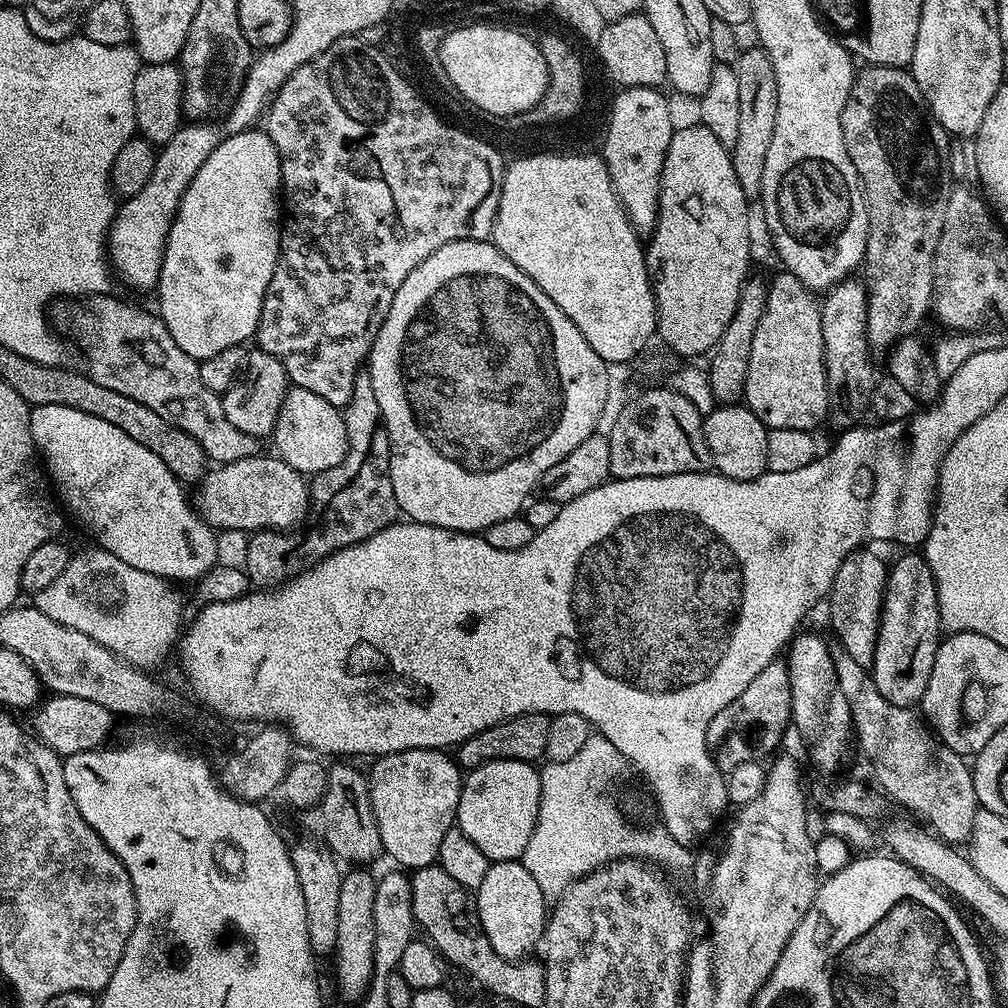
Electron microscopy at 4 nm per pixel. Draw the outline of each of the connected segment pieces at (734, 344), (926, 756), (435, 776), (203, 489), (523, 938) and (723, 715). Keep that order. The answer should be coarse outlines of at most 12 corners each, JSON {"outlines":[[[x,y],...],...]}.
{"outlines":[[[749,275],[706,364],[716,402],[744,395],[768,285]],[[831,645],[883,795],[945,844],[971,841],[969,761]],[[447,751],[379,757],[367,773],[393,865],[425,868],[456,824]],[[279,456],[205,471],[194,507],[213,530],[305,523],[309,481]],[[520,860],[489,863],[474,890],[490,946],[523,960],[550,915]],[[773,662],[714,714],[706,743],[727,774],[777,751],[790,674]]]}

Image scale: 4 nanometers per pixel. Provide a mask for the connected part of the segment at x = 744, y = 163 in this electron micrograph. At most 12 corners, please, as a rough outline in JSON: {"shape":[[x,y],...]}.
{"shape":[[745,47],[738,73],[738,138],[730,151],[756,198],[778,118],[767,52]]}

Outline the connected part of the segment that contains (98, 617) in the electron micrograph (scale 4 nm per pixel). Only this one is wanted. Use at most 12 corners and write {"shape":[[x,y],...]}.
{"shape":[[106,549],[75,553],[34,607],[152,670],[180,596]]}

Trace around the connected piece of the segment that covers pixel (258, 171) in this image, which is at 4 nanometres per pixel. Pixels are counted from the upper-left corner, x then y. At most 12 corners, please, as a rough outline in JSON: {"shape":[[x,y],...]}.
{"shape":[[222,140],[154,295],[198,362],[255,337],[280,253],[278,150]]}

